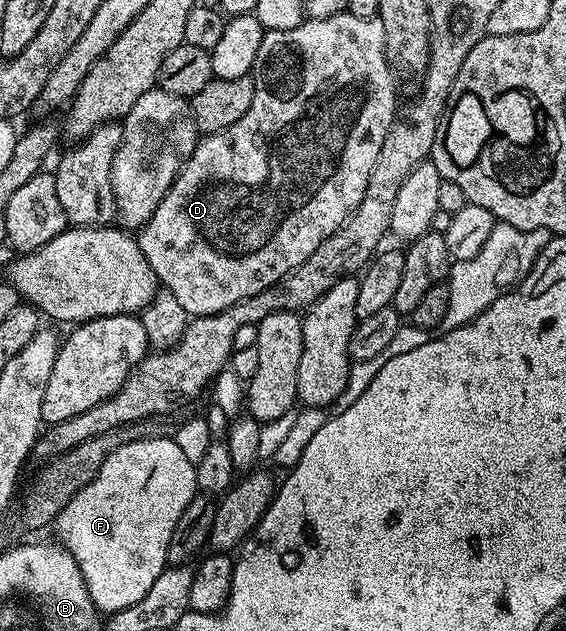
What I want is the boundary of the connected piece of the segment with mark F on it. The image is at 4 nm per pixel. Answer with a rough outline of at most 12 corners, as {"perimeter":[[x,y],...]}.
{"perimeter":[[175,439],[118,446],[56,516],[90,598],[146,598],[197,494]]}

